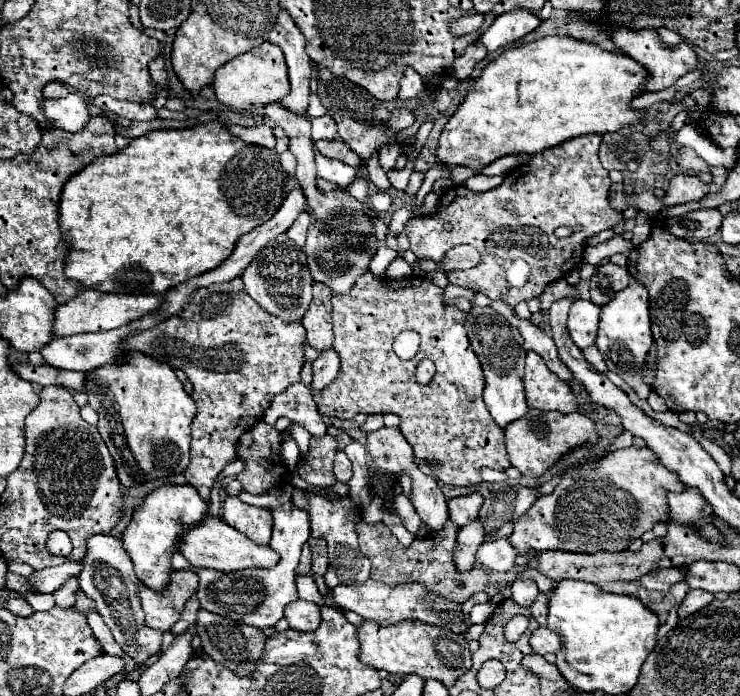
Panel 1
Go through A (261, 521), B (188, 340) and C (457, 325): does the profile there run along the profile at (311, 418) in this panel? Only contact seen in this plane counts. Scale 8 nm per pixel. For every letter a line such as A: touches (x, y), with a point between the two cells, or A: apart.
A: apart
B: touches (276, 395)
C: touches (315, 402)

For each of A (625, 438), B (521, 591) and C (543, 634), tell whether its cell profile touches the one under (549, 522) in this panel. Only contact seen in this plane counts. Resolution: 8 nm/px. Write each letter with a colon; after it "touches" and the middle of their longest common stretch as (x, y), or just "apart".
A: touches (621, 449)
B: apart
C: apart

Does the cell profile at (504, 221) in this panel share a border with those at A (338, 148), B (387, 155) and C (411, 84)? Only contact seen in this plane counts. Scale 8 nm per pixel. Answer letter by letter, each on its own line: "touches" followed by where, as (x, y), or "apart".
A: apart
B: apart
C: apart

